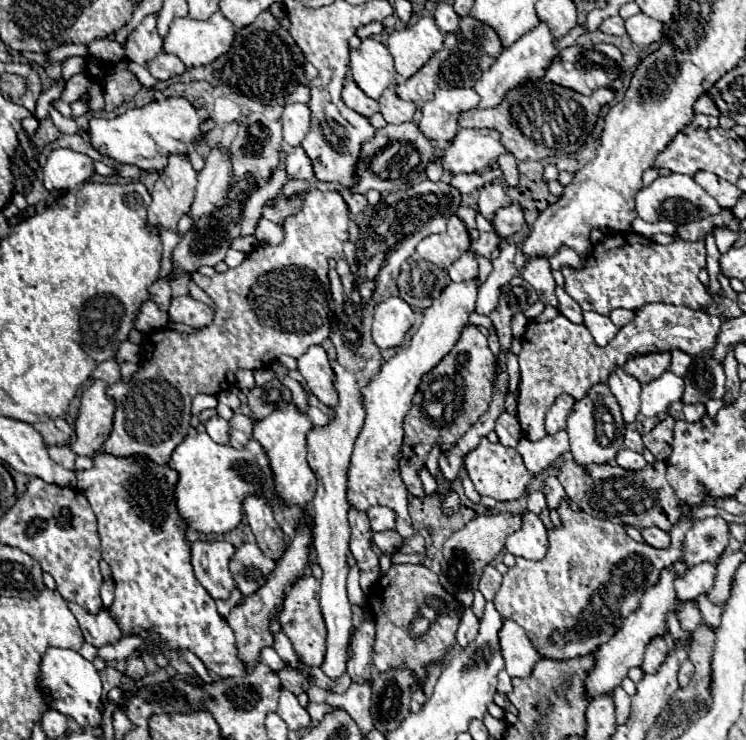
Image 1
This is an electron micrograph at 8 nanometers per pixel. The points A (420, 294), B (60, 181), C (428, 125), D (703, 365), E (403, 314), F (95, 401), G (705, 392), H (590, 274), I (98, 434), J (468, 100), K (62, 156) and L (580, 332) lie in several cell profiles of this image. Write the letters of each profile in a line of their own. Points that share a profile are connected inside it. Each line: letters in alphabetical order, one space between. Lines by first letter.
A
B K
C J
D G
E
F I
H
L

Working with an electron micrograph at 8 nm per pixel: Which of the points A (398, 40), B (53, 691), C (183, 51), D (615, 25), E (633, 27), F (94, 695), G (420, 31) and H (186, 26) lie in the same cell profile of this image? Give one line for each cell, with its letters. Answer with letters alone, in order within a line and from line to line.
A G
B F
C H
D
E

